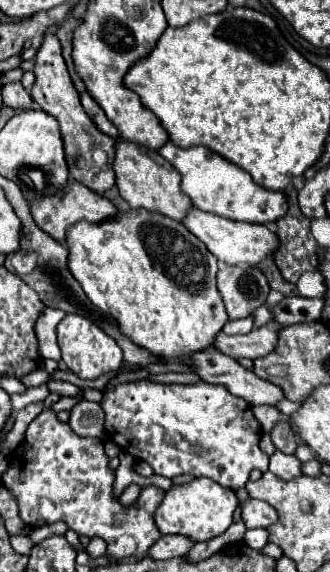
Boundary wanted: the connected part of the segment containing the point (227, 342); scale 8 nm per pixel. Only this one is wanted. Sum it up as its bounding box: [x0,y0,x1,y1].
[214,328,278,360]

